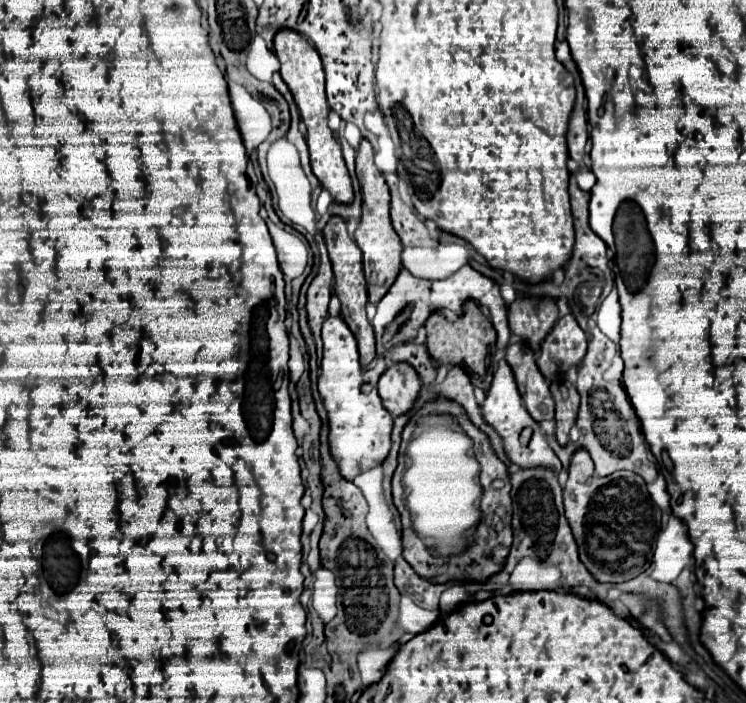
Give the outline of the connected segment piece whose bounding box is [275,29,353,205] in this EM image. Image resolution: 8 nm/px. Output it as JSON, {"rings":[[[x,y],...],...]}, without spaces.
{"rings":[[[291,29],[279,31],[275,35],[275,55],[281,61],[281,77],[287,83],[299,115],[307,127],[307,145],[309,145],[309,153],[311,153],[311,167],[315,177],[321,181],[323,189],[327,189],[331,193],[331,199],[335,203],[343,203],[349,205],[353,201],[353,189],[351,189],[351,179],[341,155],[341,145],[339,141],[333,137],[331,129],[327,127],[327,115],[329,115],[329,105],[325,99],[325,73],[321,67],[321,59],[319,53],[307,43],[307,39],[303,35],[297,35]]]}

